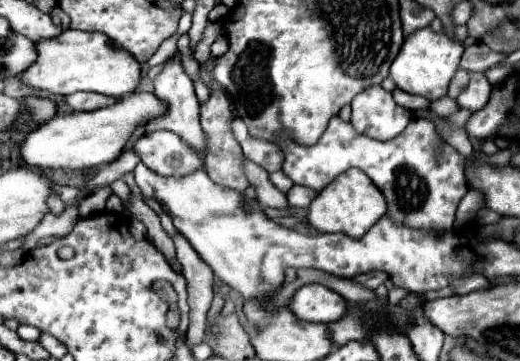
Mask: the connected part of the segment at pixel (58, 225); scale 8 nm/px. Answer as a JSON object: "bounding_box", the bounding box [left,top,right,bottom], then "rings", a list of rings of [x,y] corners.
{"bounding_box":[22,205,78,251],"rings":[[[66,205],[66,209],[64,209],[64,213],[62,215],[54,215],[54,213],[48,213],[46,215],[46,219],[38,225],[38,229],[34,229],[26,239],[24,239],[24,245],[22,245],[22,249],[24,251],[32,251],[36,245],[34,243],[38,243],[42,237],[50,237],[50,235],[54,235],[54,237],[64,237],[64,235],[68,235],[70,231],[72,231],[72,227],[74,227],[74,219],[78,217],[78,205]]]}

